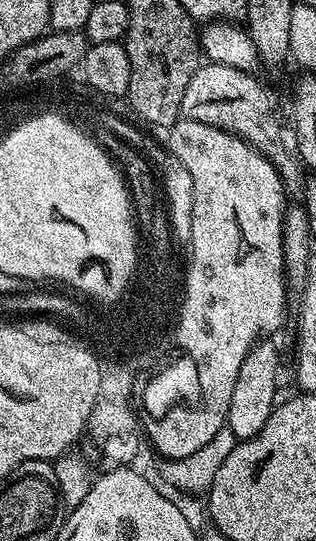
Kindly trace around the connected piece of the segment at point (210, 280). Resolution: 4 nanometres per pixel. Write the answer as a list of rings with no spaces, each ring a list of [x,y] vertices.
[[[181,117],[167,128],[166,135],[166,145],[175,149],[176,154],[184,159],[196,181],[196,217],[193,228],[196,258],[188,280],[188,297],[184,304],[183,323],[180,323],[180,339],[198,361],[198,373],[204,387],[200,393],[206,399],[204,409],[198,409],[200,413],[186,413],[180,411],[180,389],[164,389],[164,383],[144,383],[144,396],[141,399],[139,396],[138,403],[142,408],[142,431],[147,442],[148,439],[152,442],[158,456],[176,459],[180,455],[201,449],[204,440],[214,437],[227,424],[230,393],[234,393],[238,369],[242,369],[242,361],[246,361],[246,353],[250,353],[255,343],[271,336],[271,331],[276,331],[283,325],[284,314],[288,311],[290,287],[284,274],[286,192],[275,165],[244,139],[198,121]]]

